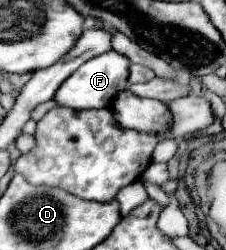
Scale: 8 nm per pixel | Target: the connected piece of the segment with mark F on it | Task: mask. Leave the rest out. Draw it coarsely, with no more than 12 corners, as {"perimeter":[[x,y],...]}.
{"perimeter":[[108,51],[84,63],[54,101],[108,107],[126,89],[130,61]]}

